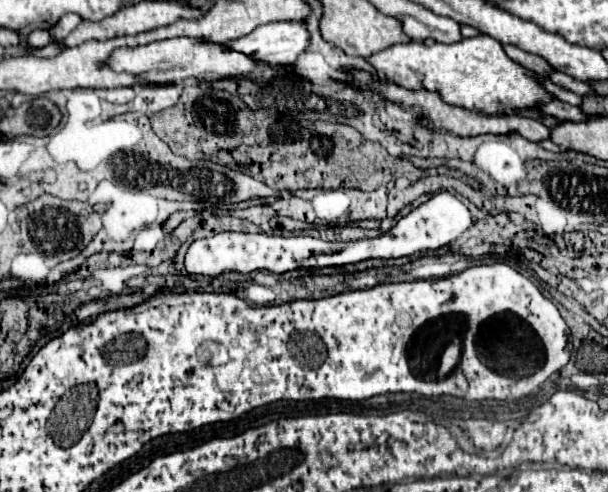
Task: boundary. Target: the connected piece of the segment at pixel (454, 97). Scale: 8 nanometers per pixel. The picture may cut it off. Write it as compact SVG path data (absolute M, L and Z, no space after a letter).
M489 35L463 39L451 45L435 43L431 47L419 41L397 43L369 55L367 61L375 67L379 77L389 77L389 81L397 81L397 85L405 85L405 89L437 89L449 105L465 105L465 109L477 113L495 115L505 109L537 107L553 99L553 95L535 81L533 71L523 67L521 81L521 65L511 61L501 43Z

